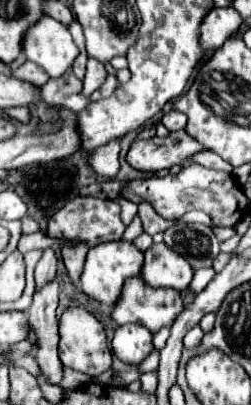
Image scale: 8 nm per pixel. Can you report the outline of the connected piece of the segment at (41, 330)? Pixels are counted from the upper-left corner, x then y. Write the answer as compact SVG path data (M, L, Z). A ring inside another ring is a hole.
M58 281L46 285L42 291L34 293L34 301L28 309L30 327L36 335L38 349L36 349L36 363L50 385L58 385L64 377L62 363L58 359Z

